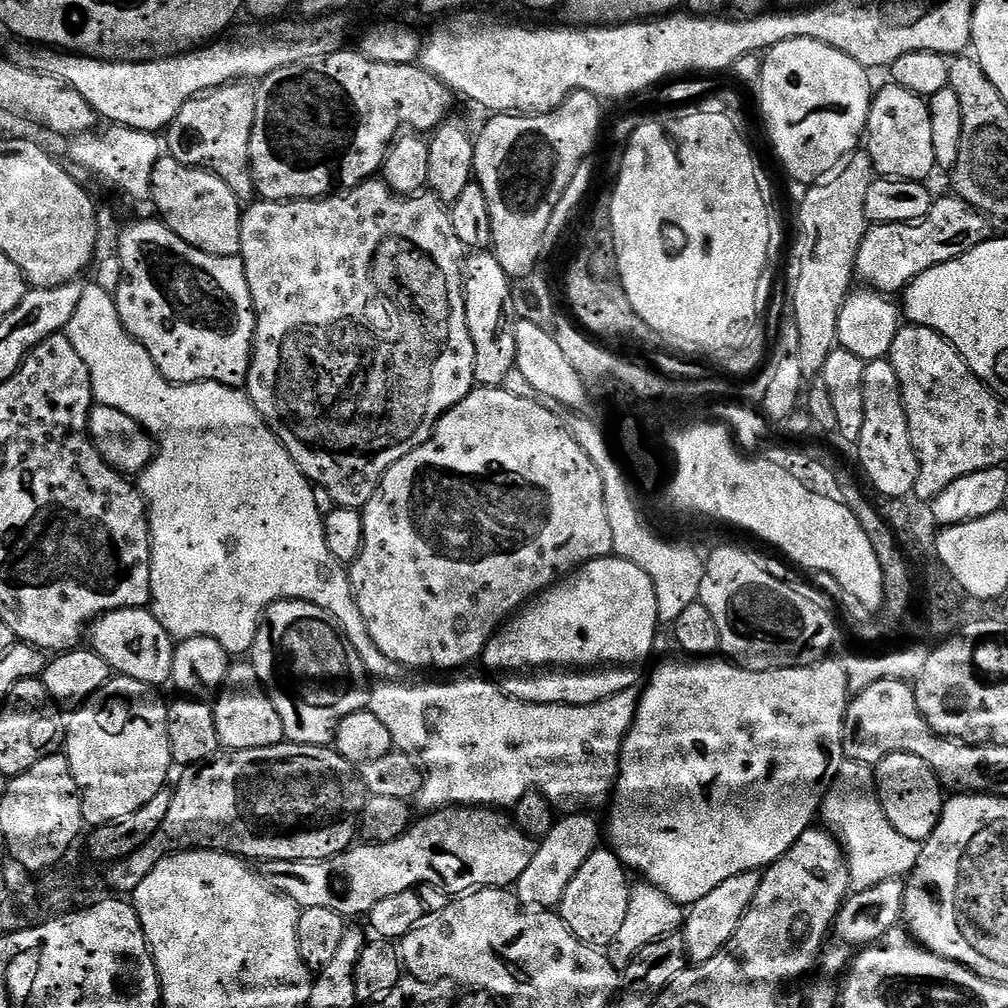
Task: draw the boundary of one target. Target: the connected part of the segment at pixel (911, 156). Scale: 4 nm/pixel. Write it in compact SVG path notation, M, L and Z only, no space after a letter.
M885 84L881 92L879 89L873 95L868 115L866 151L872 159L872 167L884 178L927 181L927 176L937 171L928 101L897 84Z

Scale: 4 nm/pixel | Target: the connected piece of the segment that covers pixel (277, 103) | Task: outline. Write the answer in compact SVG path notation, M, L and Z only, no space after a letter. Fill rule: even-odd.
M341 50L334 54L326 54L322 58L310 58L306 62L298 62L294 66L286 66L282 70L274 70L274 74L264 77L263 80L259 81L258 87L256 88L256 113L254 114L254 126L252 127L252 133L250 134L250 158L252 159L252 177L256 183L257 193L263 199L266 200L318 200L326 196L333 195L337 190L347 190L349 188L356 188L359 184L364 183L366 180L371 180L383 169L384 159L388 157L388 149L390 147L390 139L388 140L388 108L396 108L396 116L404 124L409 124L409 129L415 130L420 134L431 133L443 120L449 119L453 115L452 112L452 100L454 101L454 94L441 80L436 80L430 73L425 72L420 67L419 63L407 64L406 66L386 66L384 62L374 62L370 58L366 58L359 52L359 50Z

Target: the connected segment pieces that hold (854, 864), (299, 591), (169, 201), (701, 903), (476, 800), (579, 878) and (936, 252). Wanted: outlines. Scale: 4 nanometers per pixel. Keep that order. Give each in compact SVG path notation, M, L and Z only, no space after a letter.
M844 759L838 766L838 774L824 795L820 806L819 819L823 827L835 836L844 849L838 861L843 879L859 894L878 886L882 878L915 869L919 865L921 841L906 838L890 826L886 810L880 805L880 794L876 787L876 774L873 765Z
M88 284L82 290L82 299L78 302L78 310L74 310L74 318L70 318L66 334L70 338L70 346L86 362L86 370L90 370L90 382L92 383L92 399L96 404L110 406L114 410L122 410L134 422L138 422L144 431L152 437L158 445L152 457L151 464L139 473L138 487L144 496L144 503L148 505L148 525L152 535L152 557L150 558L150 590L152 598L150 601L150 611L166 626L166 630L172 635L172 639L179 642L189 640L198 636L214 638L228 652L229 657L240 658L243 654L251 653L252 643L258 634L258 626L264 613L274 602L279 600L305 600L314 606L322 606L336 619L344 636L358 650L362 658L364 668L369 677L392 676L398 672L397 665L393 664L378 646L374 646L374 638L370 638L370 630L366 630L366 618L362 618L362 612L358 610L358 602L352 593L352 583L348 578L348 568L330 554L330 546L326 546L326 530L324 529L325 513L318 510L318 502L314 502L316 488L312 481L302 474L302 470L294 462L294 458L284 444L273 432L268 429L268 423L260 417L258 410L253 406L247 391L231 388L225 384L219 384L213 380L203 380L197 384L174 384L161 374L158 366L154 366L154 358L146 354L146 350L126 331L122 326L122 318L118 318L118 306L115 295L108 292L100 284Z
M161 155L158 166L154 166L151 203L156 203L159 219L182 242L215 256L240 255L240 214L242 202L212 172L202 168L191 168L178 162L173 156Z
M739 876L738 878L730 878L722 881L718 886L714 886L708 893L699 897L695 901L696 904L692 909L684 912L684 921L678 931L678 938L683 950L683 971L688 974L695 974L701 968L705 968L710 962L714 962L714 958L718 958L718 954L722 954L722 950L726 950L726 946L734 938L734 934L738 930L738 926L744 921L745 914L750 910L752 899L756 893L756 880L752 876Z
M468 676L465 680L454 681L453 684L380 684L377 688L375 685L371 689L368 697L368 708L383 722L386 730L390 730L393 749L397 752L405 752L423 769L424 785L418 797L418 804L428 808L424 810L443 810L457 806L508 810L533 789L541 792L552 804L553 809L563 810L568 814L596 810L592 808L603 809L611 801L616 786L616 776L620 772L620 751L636 717L638 705L640 705L640 692L636 688L627 688L593 704L527 704L525 700L515 700L514 697L506 695L499 683L491 684L480 676Z
M601 846L594 854L590 854L590 858L580 863L578 870L574 870L558 901L559 914L569 930L582 938L582 942L601 950L614 942L615 935L625 925L626 914L629 913L633 881L628 880L628 872L624 868L627 868L625 861L619 860L615 852Z
M947 195L941 200L940 197L933 199L930 214L915 224L894 222L871 225L858 246L855 279L881 294L900 294L912 281L926 274L926 270L934 270L934 266L962 258L962 254L974 250L974 246L983 244L993 235L989 217L971 208L959 196Z

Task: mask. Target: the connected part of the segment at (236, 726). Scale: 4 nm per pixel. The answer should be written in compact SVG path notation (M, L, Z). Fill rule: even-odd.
M233 663L229 667L226 684L228 689L221 691L214 700L216 729L221 745L228 750L250 750L281 743L284 740L282 718L278 718L278 710L274 710L274 702L270 702L268 693L260 689L260 679L251 663Z

